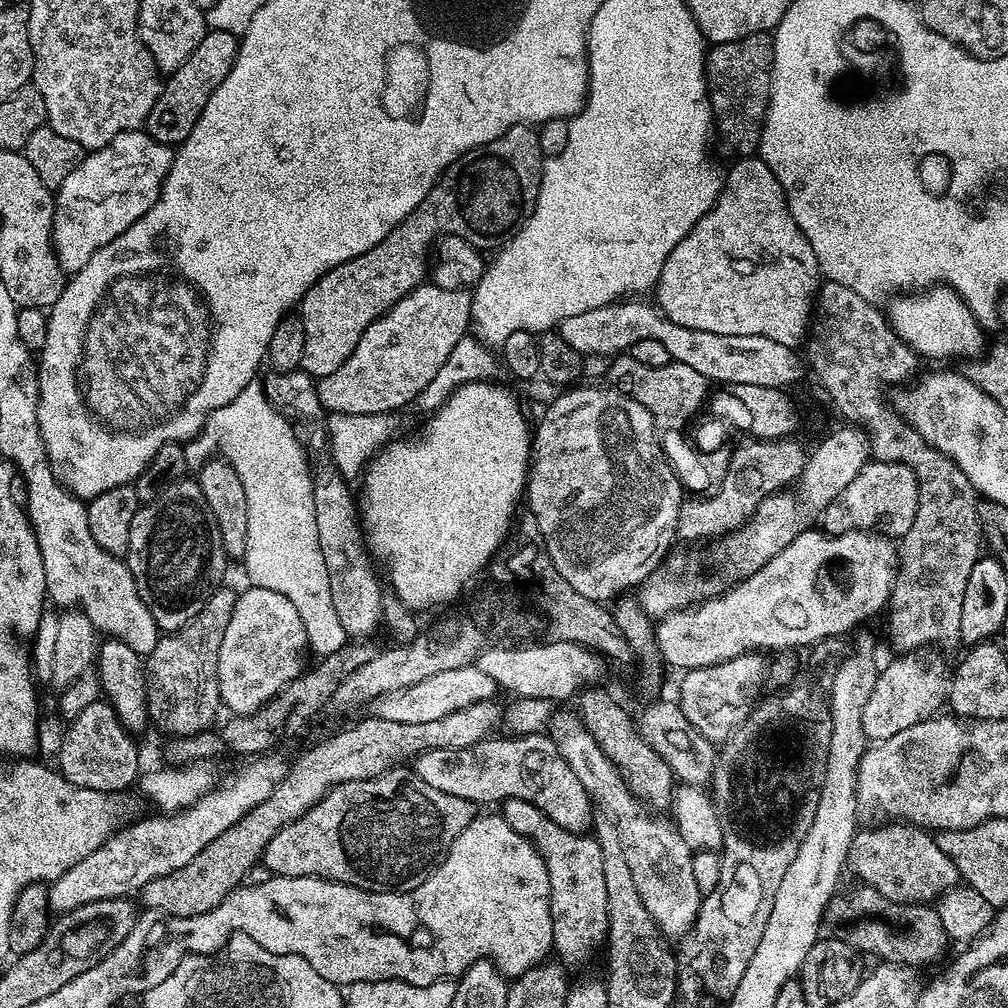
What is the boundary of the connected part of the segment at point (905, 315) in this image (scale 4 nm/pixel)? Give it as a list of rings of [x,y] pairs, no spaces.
[[[933,286],[919,294],[897,295],[892,302],[893,304],[886,308],[889,324],[925,361],[948,360],[951,356],[976,358],[985,351],[985,329],[953,288]]]

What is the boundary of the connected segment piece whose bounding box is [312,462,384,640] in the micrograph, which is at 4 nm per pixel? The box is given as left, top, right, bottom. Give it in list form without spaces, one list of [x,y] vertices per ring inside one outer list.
[[[325,462],[315,467],[312,493],[319,548],[322,550],[323,562],[326,563],[331,601],[337,611],[338,622],[349,639],[366,640],[383,623],[381,598],[384,588],[383,585],[380,586],[372,568],[373,561],[358,517],[358,504],[354,499],[354,492],[348,489],[348,484],[349,481],[340,475],[335,464]]]

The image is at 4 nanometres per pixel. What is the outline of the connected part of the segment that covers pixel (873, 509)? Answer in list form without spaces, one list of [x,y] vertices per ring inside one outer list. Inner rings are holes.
[[[870,460],[823,512],[821,527],[830,536],[867,532],[875,528],[877,533],[889,538],[900,538],[912,526],[919,504],[919,492],[918,476],[912,467]]]

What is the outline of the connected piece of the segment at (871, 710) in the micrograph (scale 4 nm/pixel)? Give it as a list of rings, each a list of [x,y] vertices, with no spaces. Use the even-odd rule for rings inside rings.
[[[902,654],[877,673],[870,699],[862,710],[862,726],[865,739],[879,742],[893,737],[899,731],[929,720],[947,703],[951,693],[949,669],[922,666],[921,655]]]

